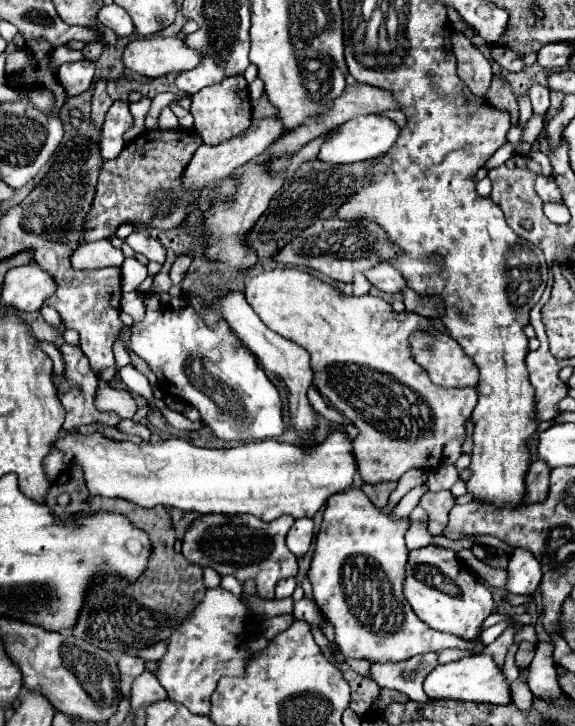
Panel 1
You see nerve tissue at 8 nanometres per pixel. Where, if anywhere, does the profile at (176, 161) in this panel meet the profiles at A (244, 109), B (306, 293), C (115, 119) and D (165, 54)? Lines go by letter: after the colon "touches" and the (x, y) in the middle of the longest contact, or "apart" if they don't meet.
A: touches (198, 134)
B: apart
C: touches (117, 155)
D: apart

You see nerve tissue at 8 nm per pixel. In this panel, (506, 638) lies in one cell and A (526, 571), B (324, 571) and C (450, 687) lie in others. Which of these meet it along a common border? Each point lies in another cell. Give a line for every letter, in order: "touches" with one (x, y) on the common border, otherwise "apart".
A: apart
B: touches (498, 636)
C: touches (493, 660)

